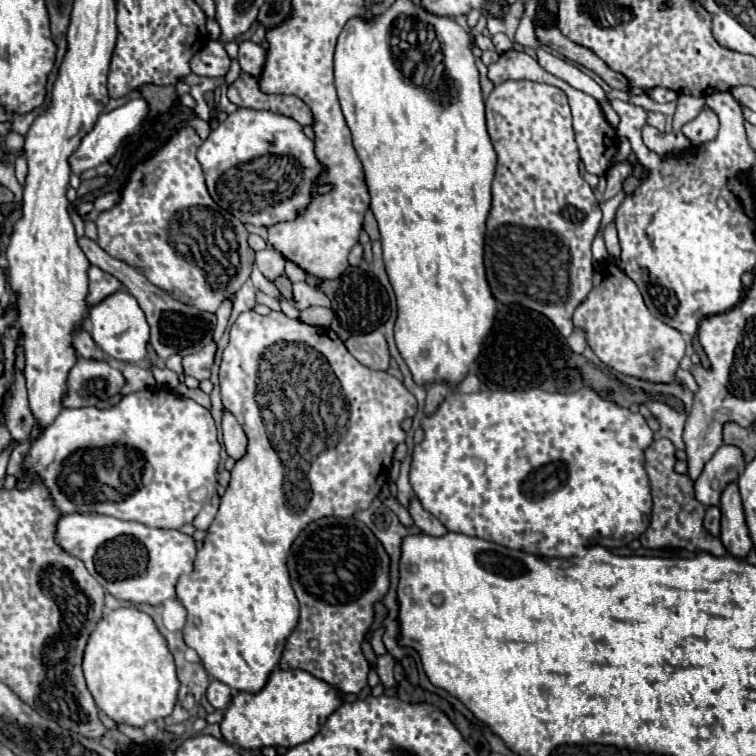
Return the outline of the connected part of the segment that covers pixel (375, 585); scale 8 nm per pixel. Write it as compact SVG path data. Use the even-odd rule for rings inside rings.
M323 518L311 522L293 542L287 568L291 576L291 586L301 604L301 616L285 642L285 650L279 662L281 670L305 670L315 678L331 684L343 694L359 694L367 684L369 664L363 656L361 642L365 632L373 622L373 604L381 600L381 596L389 590L389 556L383 550L381 542L373 536L373 532L355 518ZM315 638L319 642L317 648L309 648L307 642Z

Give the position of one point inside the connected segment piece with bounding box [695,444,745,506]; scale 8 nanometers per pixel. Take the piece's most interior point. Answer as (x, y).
(722, 469)

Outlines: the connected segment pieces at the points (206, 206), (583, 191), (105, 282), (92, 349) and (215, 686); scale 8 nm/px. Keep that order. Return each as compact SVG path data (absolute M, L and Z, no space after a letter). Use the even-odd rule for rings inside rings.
M185 128L140 161L130 172L121 192L121 202L97 218L97 244L113 258L139 268L151 284L163 288L167 294L175 296L175 300L205 312L217 312L221 302L233 296L249 278L255 252L247 244L249 232L243 222L235 220L231 214L225 218L225 212L209 196L201 164L195 158L199 146L199 136L191 128Z
M507 80L493 88L487 106L487 132L497 152L493 206L487 218L485 268L493 296L505 304L521 304L545 314L567 338L573 332L573 310L587 298L593 278L591 242L599 232L601 208L595 192L579 174L579 150L571 128L571 110L563 90L529 82Z
M89 266L87 270L89 274L89 292L87 292L87 312L99 304L99 300L105 300L107 296L111 296L111 292L119 292L123 290L123 284L119 284L119 280L115 280L115 276L111 276L109 272L103 272L97 266Z
M79 326L79 336L75 336L75 352L79 352L79 358L87 360L107 360L103 356L103 350L91 340L91 334L85 330L85 326Z
M211 680L207 688L207 700L215 710L225 710L231 700L231 688L219 680Z

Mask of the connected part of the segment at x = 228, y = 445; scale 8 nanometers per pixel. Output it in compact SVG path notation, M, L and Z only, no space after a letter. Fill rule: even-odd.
M223 410L223 422L221 422L221 430L223 430L223 446L227 450L227 454L233 460L239 460L245 454L245 446L247 446L247 436L243 432L243 428L239 426L239 422L235 420L235 416L227 410Z

